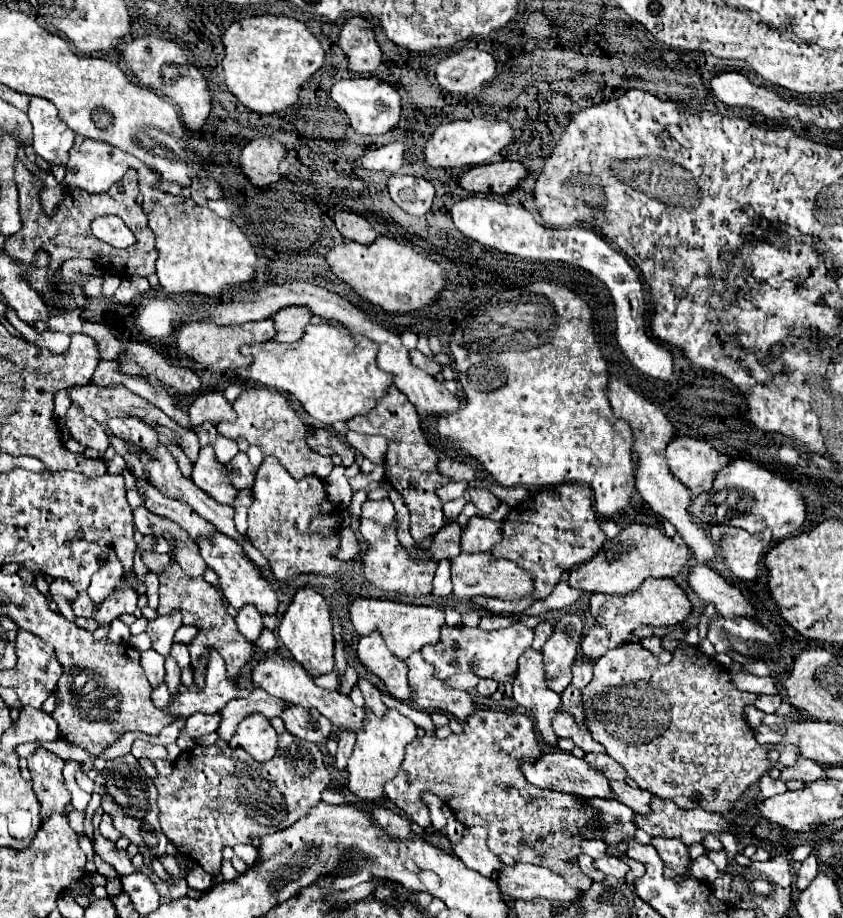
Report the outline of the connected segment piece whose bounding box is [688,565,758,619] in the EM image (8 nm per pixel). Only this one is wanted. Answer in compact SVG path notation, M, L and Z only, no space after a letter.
M694 565L688 575L688 583L694 593L716 605L722 617L754 617L758 609L742 595L742 591L730 585L718 571L706 565Z

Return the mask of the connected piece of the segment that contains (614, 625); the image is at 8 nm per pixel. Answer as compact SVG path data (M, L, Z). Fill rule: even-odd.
M648 579L644 585L632 593L626 595L606 595L606 593L594 593L590 597L590 613L596 619L598 627L590 629L582 639L582 655L590 661L596 661L606 651L622 645L628 641L630 633L640 625L654 625L654 627L672 627L682 623L686 617L690 617L692 601L688 599L686 591L674 581L674 579Z

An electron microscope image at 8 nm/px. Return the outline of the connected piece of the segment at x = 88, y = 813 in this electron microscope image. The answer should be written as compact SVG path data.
M93 792L91 799L88 803L88 806L84 810L85 812L85 820L84 820L85 833L90 838L92 843L94 842L94 838L93 838L94 828L92 825L92 816L95 813L95 811L100 807L100 805L101 805L100 795Z

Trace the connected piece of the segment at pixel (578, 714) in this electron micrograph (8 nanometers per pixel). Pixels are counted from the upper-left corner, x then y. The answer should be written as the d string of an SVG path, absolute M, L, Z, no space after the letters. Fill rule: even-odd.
M568 685L568 689L562 693L562 705L568 709L576 719L584 721L584 697L582 691L574 685Z

